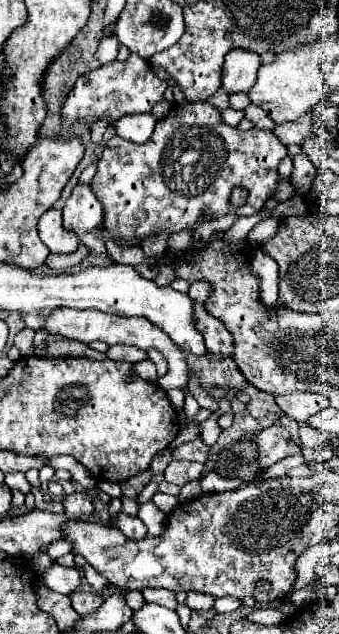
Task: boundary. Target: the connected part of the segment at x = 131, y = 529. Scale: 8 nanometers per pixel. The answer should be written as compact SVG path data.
M118 511L116 517L112 517L108 521L108 525L114 525L116 529L120 529L128 539L144 539L146 537L146 525L140 521L140 517L132 517L122 511Z

